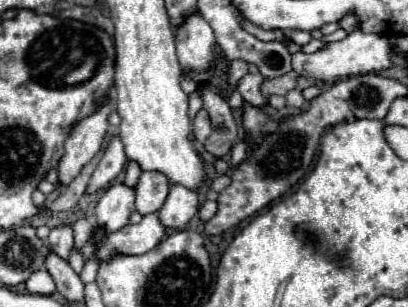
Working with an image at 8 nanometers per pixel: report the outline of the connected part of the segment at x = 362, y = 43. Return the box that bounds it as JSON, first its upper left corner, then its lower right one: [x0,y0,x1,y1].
[292,29,390,81]

